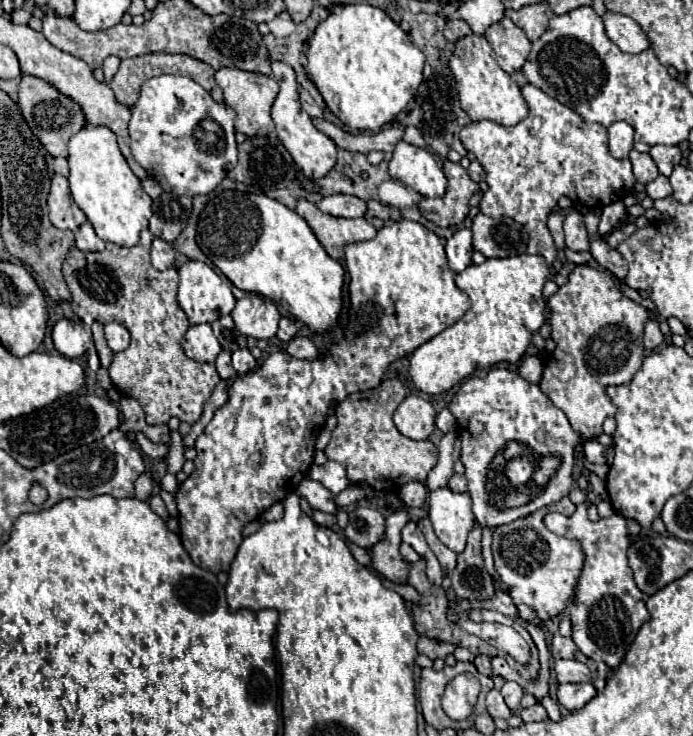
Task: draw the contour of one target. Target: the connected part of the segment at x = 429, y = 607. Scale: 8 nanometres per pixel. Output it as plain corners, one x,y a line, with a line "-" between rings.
424,560
410,564
408,584
412,584
412,586
420,592
420,596
422,596
422,604
420,604
420,606
414,606
414,624
416,624
416,630
418,630
420,634
426,634
426,636
432,638
432,640
444,640
444,642
450,642
450,644
454,644
454,646
464,646
464,648
468,648
474,656
486,654
486,656
492,658
492,656
500,656
500,654
502,654
498,648
490,646
488,642
484,642
482,638
478,638
478,636
474,636
474,634
468,634
468,632
462,630
458,624
454,624
454,622
450,622
450,620
446,618
446,610
448,610
446,592
444,592
442,588
436,588
436,586
432,586
432,584
428,582
428,578
426,578
426,562
424,562

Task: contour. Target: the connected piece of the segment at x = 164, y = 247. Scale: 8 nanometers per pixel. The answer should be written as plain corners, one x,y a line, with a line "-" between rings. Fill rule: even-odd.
154,238
152,240
152,248
150,248
150,258
152,258
152,266
156,270
166,270
166,268
174,266
176,252
174,252
172,244
168,244
166,240

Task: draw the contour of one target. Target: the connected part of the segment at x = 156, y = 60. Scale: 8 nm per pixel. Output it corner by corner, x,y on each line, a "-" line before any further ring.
144,54
144,56
134,56
134,58
126,58
120,62
118,72
114,74
110,86
118,86
118,90
122,90
122,104
124,106
132,106
138,100
138,90
142,86
142,82
146,82
148,78
154,76
162,76
162,74
174,74
174,76
188,76
194,82
198,82
202,88
206,88
216,102
222,102
222,90
218,88
214,74
216,70
212,66
208,66
206,62
200,62
196,58
190,58
186,54

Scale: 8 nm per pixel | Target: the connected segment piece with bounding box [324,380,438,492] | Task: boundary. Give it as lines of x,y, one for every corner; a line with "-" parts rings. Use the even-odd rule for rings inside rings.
384,380
378,388
366,390
366,392
356,392
350,394
344,402
338,404
336,408
336,428
332,432
330,444
326,446
324,454
328,456
328,460
334,460
338,464
342,464
348,472
348,480
352,484
368,484
374,490
382,490
382,492
398,492
400,486
404,486
410,480
418,480
418,482
426,482
428,472
434,468
436,460
438,460
438,450
430,440
412,440
406,438
398,432
398,428
394,426
394,410
398,408
398,404
406,398
406,390
402,386
400,380

